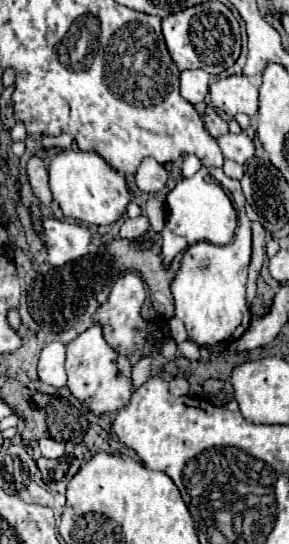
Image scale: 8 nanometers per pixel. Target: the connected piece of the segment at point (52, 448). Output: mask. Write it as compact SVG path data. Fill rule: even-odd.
M50 437L40 439L40 441L38 441L38 445L40 445L42 455L44 455L44 457L48 457L48 459L58 459L58 457L66 455L65 444L58 443L58 441L50 439Z

